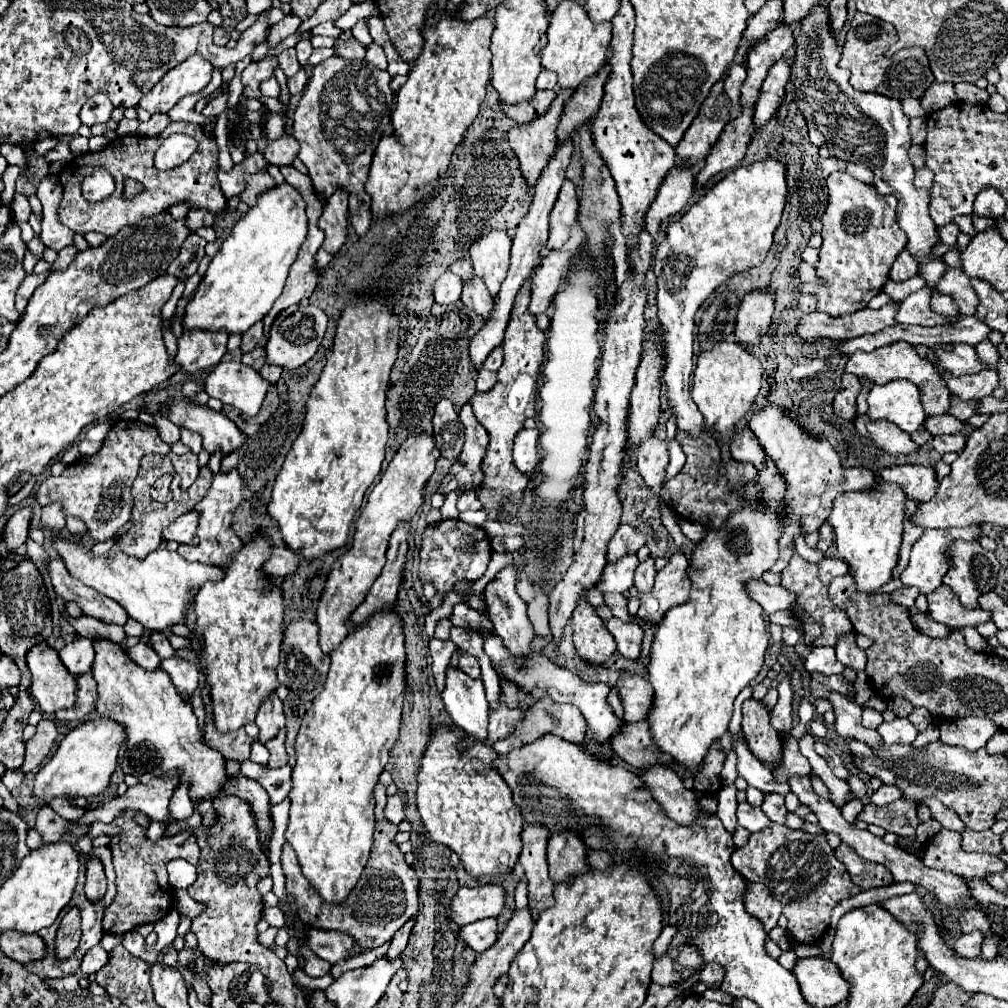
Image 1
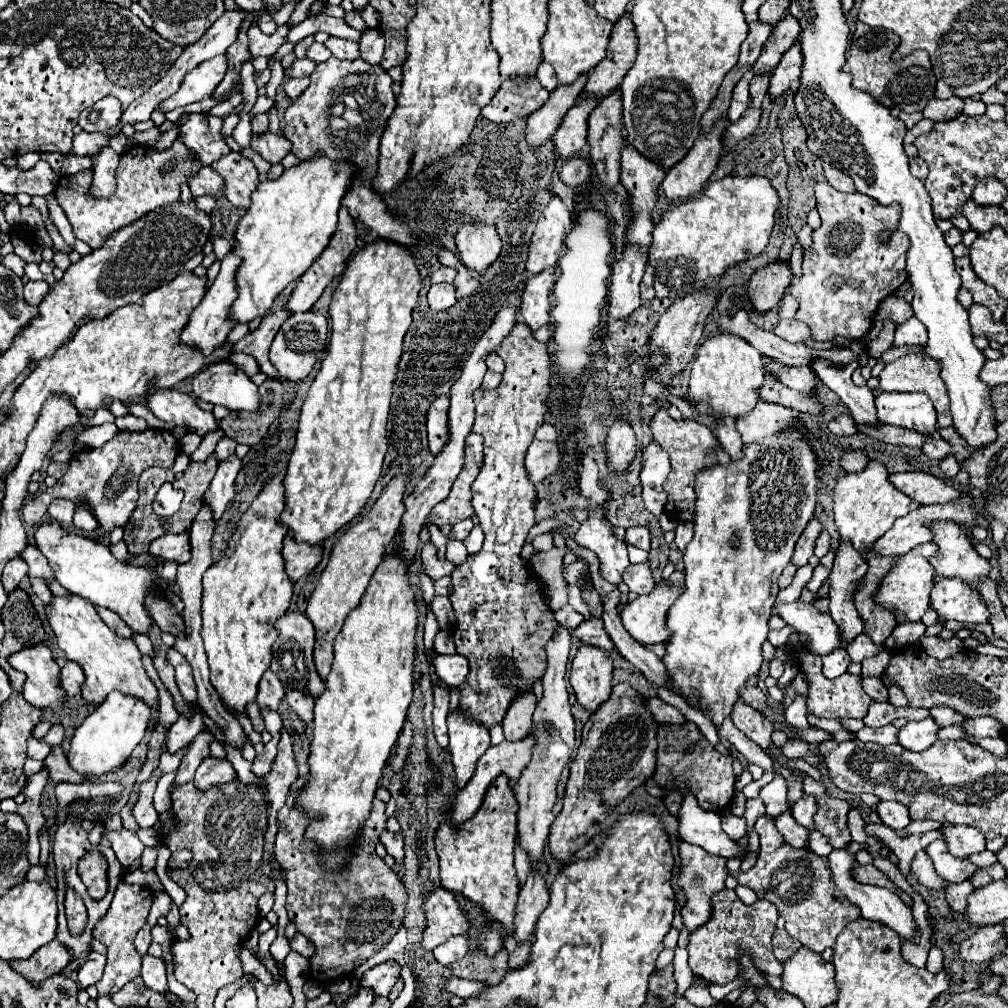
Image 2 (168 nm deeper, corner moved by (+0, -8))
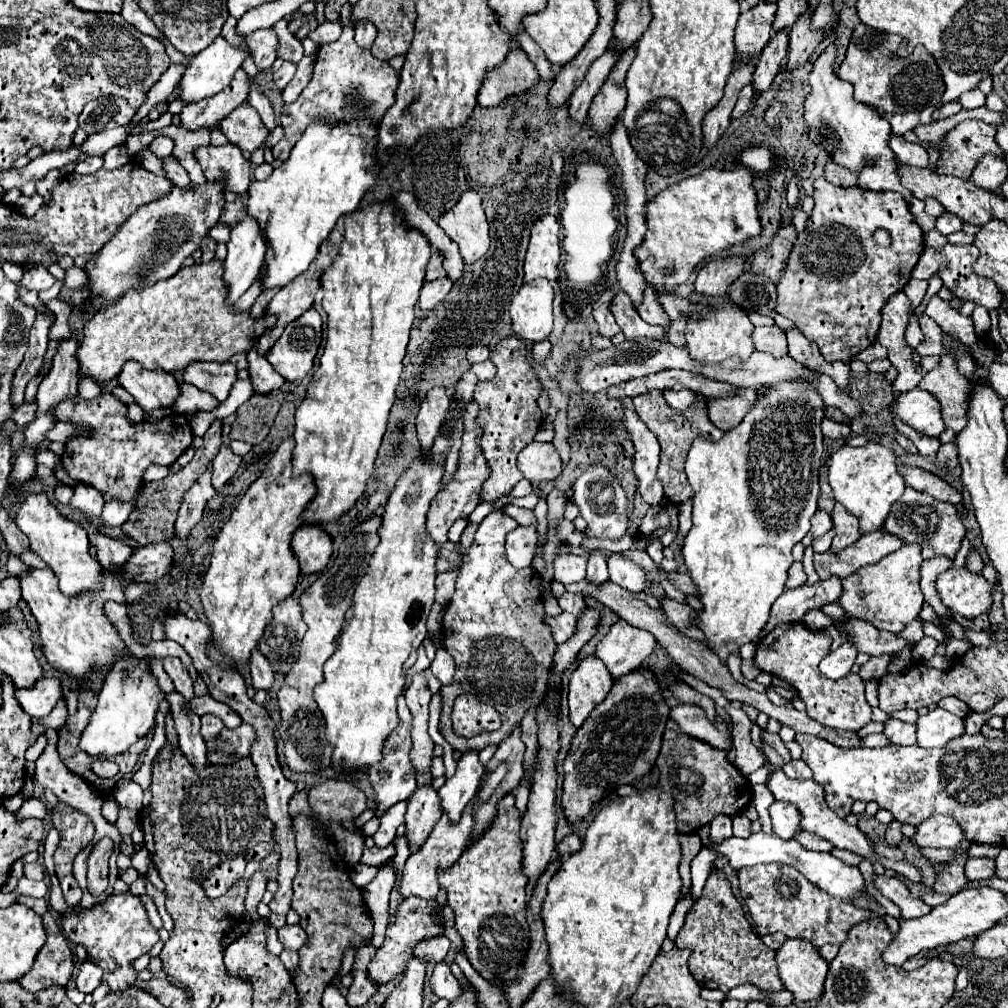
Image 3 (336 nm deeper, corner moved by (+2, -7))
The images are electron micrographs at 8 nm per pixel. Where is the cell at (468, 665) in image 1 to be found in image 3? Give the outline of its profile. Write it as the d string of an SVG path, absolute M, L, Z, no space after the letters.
M437 649L437 655L431 661L431 671L441 681L441 685L449 685L453 681L455 661L451 659L451 655L447 655L445 649Z

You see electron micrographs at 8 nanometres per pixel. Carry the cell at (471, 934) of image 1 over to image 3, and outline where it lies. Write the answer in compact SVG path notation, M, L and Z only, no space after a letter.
M439 935L433 939L423 939L423 943L415 945L413 955L415 957L429 957L429 963L435 965L445 959L447 951L449 951L449 939L445 935Z

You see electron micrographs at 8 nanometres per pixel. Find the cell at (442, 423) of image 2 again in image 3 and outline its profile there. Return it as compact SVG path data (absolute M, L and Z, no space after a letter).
M433 387L431 391L427 391L425 399L419 405L419 413L417 413L417 437L421 447L427 451L435 437L439 435L439 429L447 417L449 411L449 395L443 387Z

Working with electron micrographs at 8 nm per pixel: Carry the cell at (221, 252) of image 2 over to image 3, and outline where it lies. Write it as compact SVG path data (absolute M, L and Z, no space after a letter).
M217 223L215 227L211 227L209 235L211 235L217 243L227 243L227 239L229 239L229 231L231 231L229 225L225 225L225 223Z

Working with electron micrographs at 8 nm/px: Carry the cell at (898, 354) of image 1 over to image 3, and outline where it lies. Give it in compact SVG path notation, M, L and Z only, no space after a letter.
M943 355L939 365L923 377L919 389L925 389L939 399L947 427L959 433L967 425L967 395L971 395L971 383L959 375L955 361L949 355Z

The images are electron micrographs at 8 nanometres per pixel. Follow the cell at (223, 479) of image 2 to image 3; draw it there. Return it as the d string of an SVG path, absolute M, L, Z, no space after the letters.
M221 445L217 457L213 459L213 487L221 489L235 475L239 465L241 465L241 457L235 455L231 447Z

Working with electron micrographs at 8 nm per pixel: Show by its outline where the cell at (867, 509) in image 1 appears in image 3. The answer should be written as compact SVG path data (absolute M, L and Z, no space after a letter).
M869 441L863 447L843 445L831 455L829 485L835 493L835 501L843 503L861 523L861 533L879 531L889 515L891 505L903 495L905 479L897 473L897 455L881 443Z

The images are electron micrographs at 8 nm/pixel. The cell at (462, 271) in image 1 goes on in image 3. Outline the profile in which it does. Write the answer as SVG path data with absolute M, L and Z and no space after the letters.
M433 253L431 259L429 259L429 265L427 265L427 281L433 281L433 279L439 279L439 277L445 277L445 269L443 269L443 257L439 253Z

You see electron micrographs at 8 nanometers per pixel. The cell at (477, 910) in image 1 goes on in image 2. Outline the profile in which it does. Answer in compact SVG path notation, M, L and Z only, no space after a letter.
M437 888L425 898L425 916L427 916L427 928L423 938L423 948L435 948L443 944L449 936L467 934L471 924L467 912L459 906L455 896L445 890Z

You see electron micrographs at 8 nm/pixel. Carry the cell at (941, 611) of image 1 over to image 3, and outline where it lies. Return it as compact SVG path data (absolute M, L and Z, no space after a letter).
M961 567L941 573L937 579L937 591L947 609L971 619L991 607L995 583L989 583L981 573L975 575L967 571L967 567Z

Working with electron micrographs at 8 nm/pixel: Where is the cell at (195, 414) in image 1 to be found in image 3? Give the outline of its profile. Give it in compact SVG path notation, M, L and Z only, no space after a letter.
M127 361L123 371L117 375L119 385L129 391L143 411L171 407L179 395L175 377L163 369L145 369L135 361Z

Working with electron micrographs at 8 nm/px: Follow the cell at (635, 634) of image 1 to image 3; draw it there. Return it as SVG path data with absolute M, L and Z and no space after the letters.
M561 613L555 617L545 617L545 623L551 627L555 643L567 641L577 631L577 617L571 613Z

